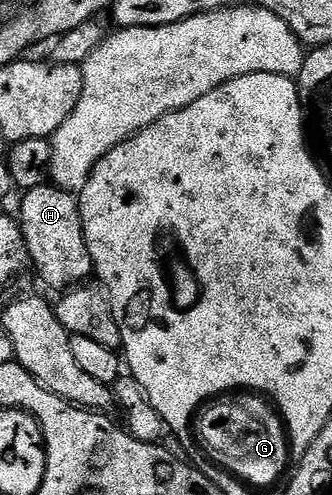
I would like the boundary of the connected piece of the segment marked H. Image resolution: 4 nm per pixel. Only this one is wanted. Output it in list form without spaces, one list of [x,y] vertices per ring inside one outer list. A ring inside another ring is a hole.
[[[45,183],[27,190],[20,201],[20,217],[18,224],[20,234],[24,236],[24,242],[28,248],[28,260],[31,268],[36,268],[36,273],[52,289],[67,291],[77,285],[83,285],[93,276],[94,270],[90,251],[86,247],[86,235],[82,227],[82,215],[80,214],[80,202],[77,194],[68,193],[65,189],[51,183]]]

